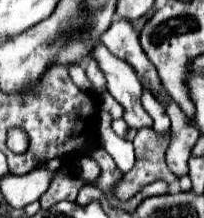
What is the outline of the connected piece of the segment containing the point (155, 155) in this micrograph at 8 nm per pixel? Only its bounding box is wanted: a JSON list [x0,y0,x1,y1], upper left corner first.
[114,129,178,201]

